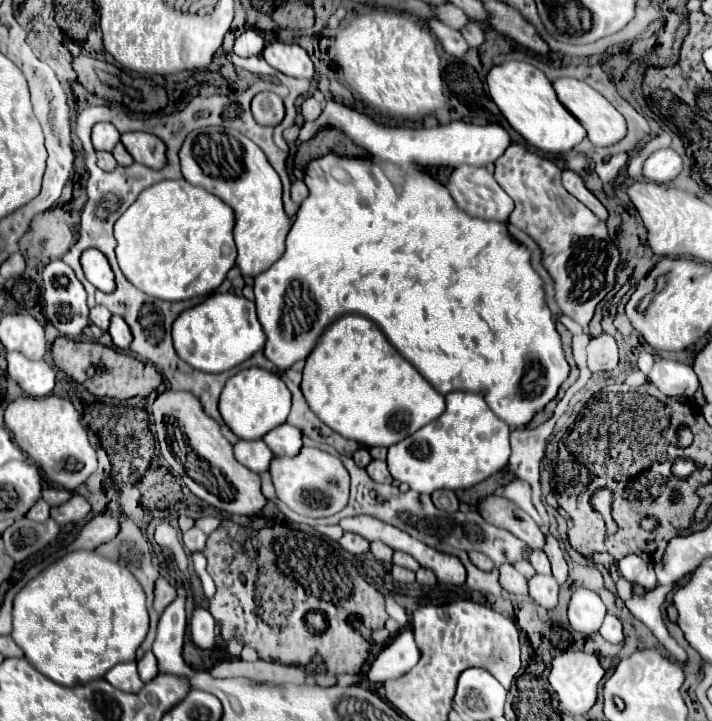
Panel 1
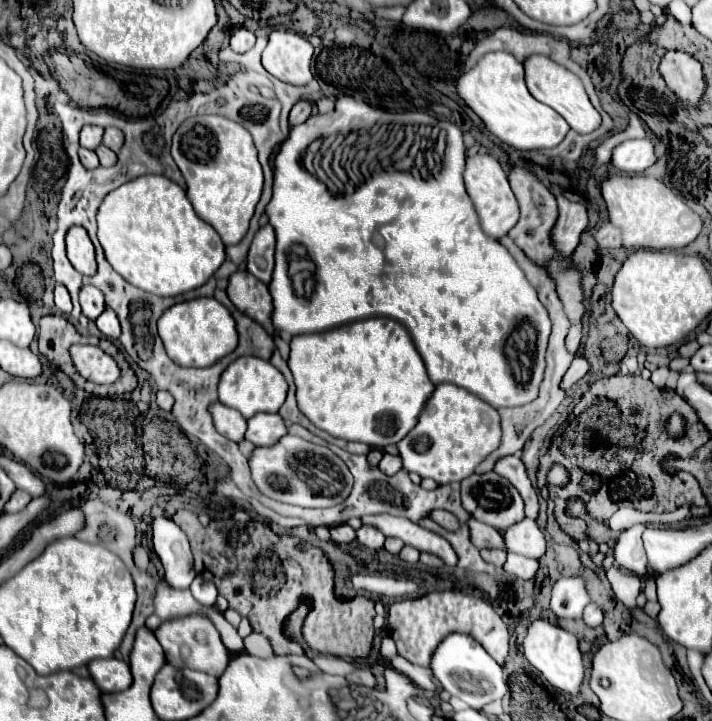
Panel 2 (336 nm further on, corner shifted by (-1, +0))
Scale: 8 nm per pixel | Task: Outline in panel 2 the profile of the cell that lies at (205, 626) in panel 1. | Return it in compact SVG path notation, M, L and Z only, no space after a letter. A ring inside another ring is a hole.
M197 576L191 584L191 594L193 598L203 604L203 606L215 606L215 600L217 600L217 588L213 582L205 582L201 576Z

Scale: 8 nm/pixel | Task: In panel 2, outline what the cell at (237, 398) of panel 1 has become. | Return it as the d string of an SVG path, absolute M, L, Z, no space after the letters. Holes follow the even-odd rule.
M239 356L233 360L219 382L219 400L235 410L239 410L245 418L251 418L257 412L277 412L285 400L287 382L283 374L267 360L257 356Z

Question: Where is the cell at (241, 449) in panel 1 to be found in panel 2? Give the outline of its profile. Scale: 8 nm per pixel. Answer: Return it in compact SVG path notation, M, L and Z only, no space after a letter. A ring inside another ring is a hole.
M219 400L211 404L209 412L213 416L213 424L215 424L215 428L217 428L219 434L227 436L233 442L243 440L245 430L247 430L247 422L245 422L245 418L239 412L235 412L233 408L227 408Z

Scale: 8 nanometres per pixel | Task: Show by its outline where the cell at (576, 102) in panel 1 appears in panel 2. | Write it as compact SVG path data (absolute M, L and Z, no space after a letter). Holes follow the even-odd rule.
M531 54L523 60L525 66L525 80L527 80L527 88L531 92L531 96L535 96L535 100L551 106L555 112L559 112L567 124L571 126L571 130L579 132L579 134L587 134L593 132L601 120L599 120L599 112L591 106L585 88L581 84L581 80L567 68L563 68L561 64L555 64L553 60L549 60L547 56L541 54Z

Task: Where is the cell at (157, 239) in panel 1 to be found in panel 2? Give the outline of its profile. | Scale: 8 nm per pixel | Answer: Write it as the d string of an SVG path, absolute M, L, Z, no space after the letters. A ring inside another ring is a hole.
M139 176L109 192L97 222L97 238L113 270L157 296L177 296L203 286L225 260L225 246L215 228L195 214L185 190L165 176Z

